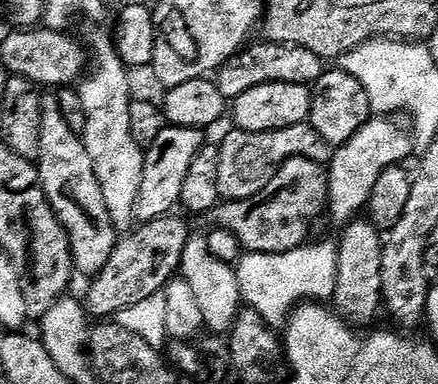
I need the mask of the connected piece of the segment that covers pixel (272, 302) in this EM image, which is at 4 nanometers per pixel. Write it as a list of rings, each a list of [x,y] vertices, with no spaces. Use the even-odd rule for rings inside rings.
[[[335,239],[324,240],[321,244],[309,242],[301,248],[278,254],[262,254],[261,252],[244,252],[234,265],[238,278],[238,290],[241,301],[247,307],[258,310],[262,318],[272,328],[280,330],[288,323],[292,309],[305,302],[328,302],[334,294],[334,282],[338,282],[338,244]]]

